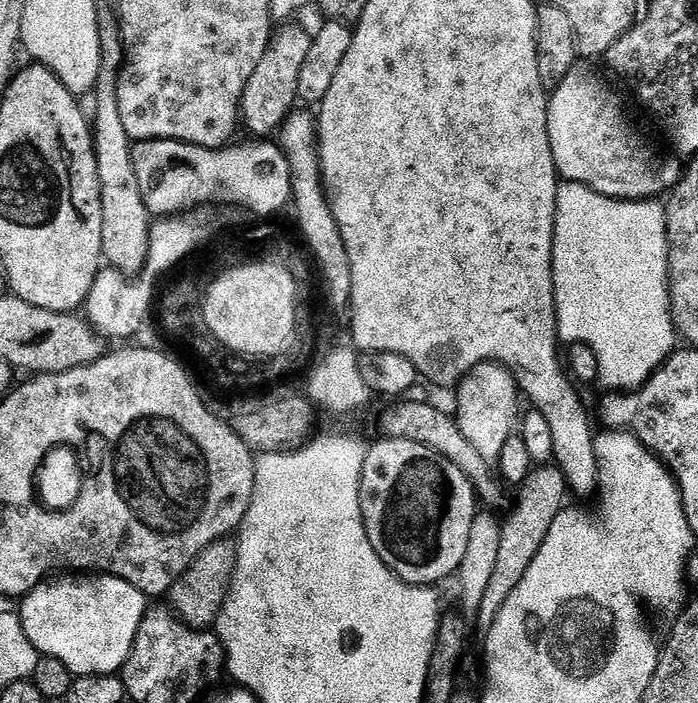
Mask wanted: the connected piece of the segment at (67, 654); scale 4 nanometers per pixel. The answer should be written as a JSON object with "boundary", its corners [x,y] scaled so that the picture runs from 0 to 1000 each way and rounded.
{"boundary":[[[92,817],[57,829],[33,849],[26,875],[36,893],[37,906],[47,915],[57,933],[83,936],[109,962],[159,962],[176,952],[181,936],[192,919],[198,890],[213,863],[213,855],[205,842],[168,819]]]}

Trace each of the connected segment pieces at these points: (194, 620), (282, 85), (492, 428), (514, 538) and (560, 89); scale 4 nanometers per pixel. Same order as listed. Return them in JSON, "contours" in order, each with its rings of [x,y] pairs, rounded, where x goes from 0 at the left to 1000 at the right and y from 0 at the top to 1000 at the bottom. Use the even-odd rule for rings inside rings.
{"contours":[[[[322,765],[308,768],[301,777],[295,777],[295,782],[285,785],[278,794],[278,799],[272,799],[269,809],[255,821],[249,828],[246,838],[241,841],[238,849],[239,858],[244,861],[245,869],[271,893],[282,896],[298,896],[309,886],[311,876],[315,875],[318,862],[327,849],[327,839],[332,834],[332,818],[338,814],[338,775],[331,767]]],[[[407,37],[407,40],[394,47],[390,58],[384,63],[381,77],[375,77],[375,88],[370,88],[370,94],[364,94],[364,105],[358,105],[358,111],[350,124],[350,132],[344,141],[342,169],[347,172],[347,182],[367,196],[384,196],[400,183],[401,178],[418,164],[427,148],[427,105],[433,100],[433,88],[438,85],[438,77],[444,77],[444,65],[447,64],[447,51],[436,40],[413,40],[418,37]]],[[[709,515],[686,518],[670,528],[652,558],[650,596],[658,603],[662,617],[668,617],[668,623],[673,623],[676,633],[688,643],[713,646],[725,623],[735,619],[748,586],[748,582],[745,583],[748,563],[742,556],[741,536],[719,518]]],[[[768,663],[762,671],[742,690],[739,718],[734,730],[716,747],[716,770],[713,771],[713,795],[702,821],[702,829],[696,834],[696,845],[691,845],[688,865],[679,873],[682,882],[682,899],[688,908],[702,902],[702,896],[711,883],[711,875],[719,868],[725,851],[748,828],[754,811],[765,799],[777,771],[782,771],[782,760],[788,760],[788,748],[794,748],[794,737],[808,727],[811,713],[817,701],[805,669],[795,663]]],[[[827,90],[788,131],[785,189],[798,252],[828,259],[881,284],[950,280],[968,266],[977,249],[976,235],[934,212],[933,202],[905,178],[887,134],[871,121],[870,111],[842,91],[847,90]]]]}

